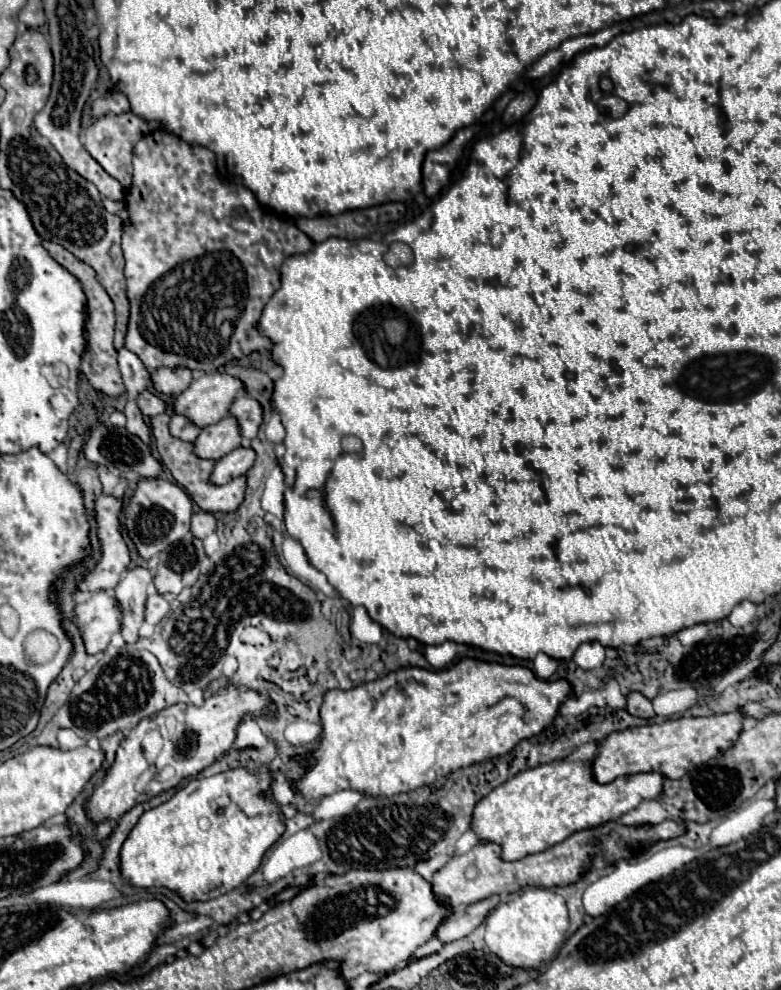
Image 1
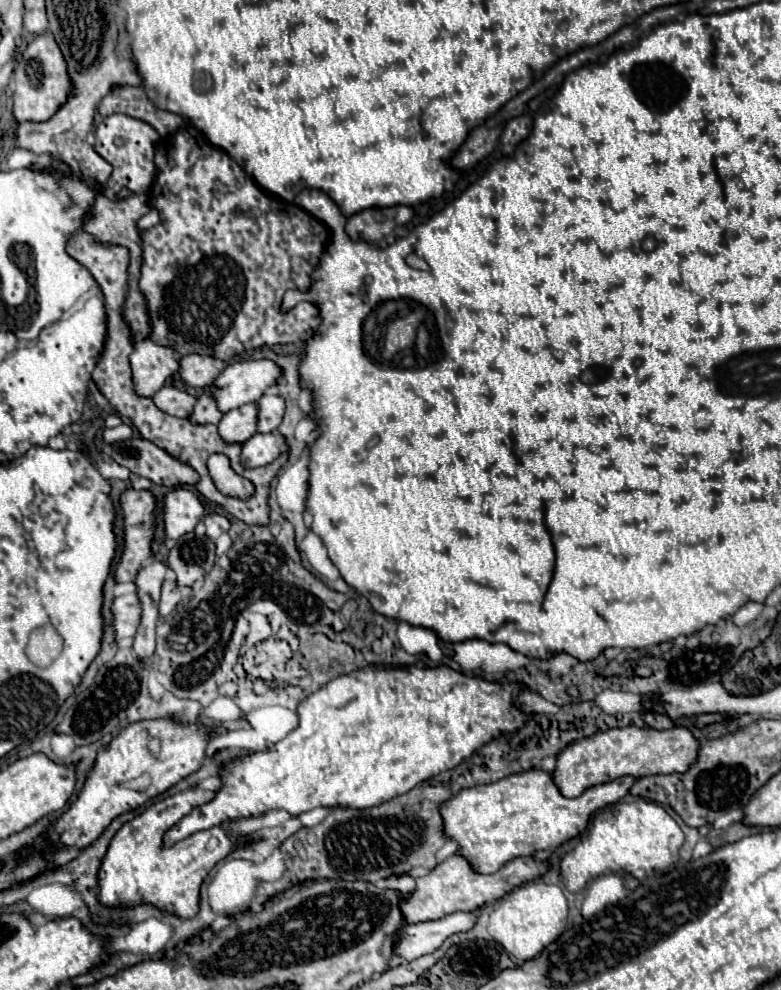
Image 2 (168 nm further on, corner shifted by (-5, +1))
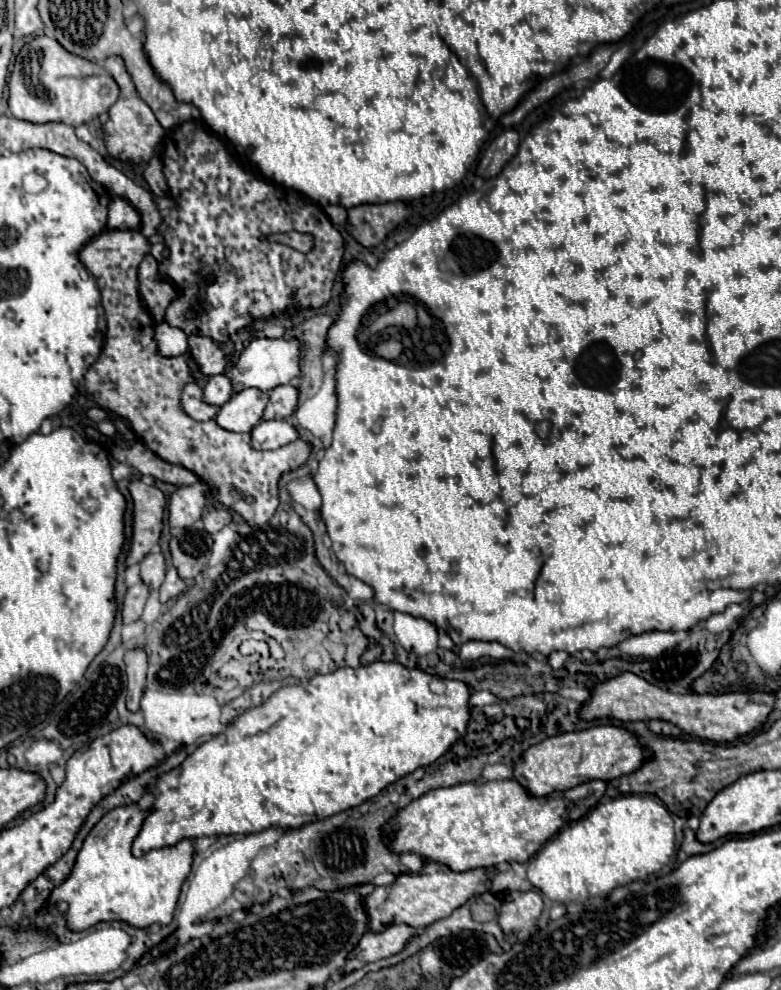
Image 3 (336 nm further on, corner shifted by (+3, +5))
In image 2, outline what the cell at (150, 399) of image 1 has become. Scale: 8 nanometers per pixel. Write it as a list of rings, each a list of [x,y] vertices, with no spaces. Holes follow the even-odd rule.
[[[166,386],[160,388],[152,396],[152,400],[160,410],[164,410],[164,412],[176,416],[176,418],[188,418],[192,414],[194,404],[196,404],[196,398],[192,394],[178,390],[174,386],[172,388],[166,388]]]

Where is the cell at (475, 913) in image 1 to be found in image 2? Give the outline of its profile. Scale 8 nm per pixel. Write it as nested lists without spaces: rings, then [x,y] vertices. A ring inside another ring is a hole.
[[[454,912],[440,920],[402,926],[396,932],[394,956],[412,962],[424,954],[432,954],[442,946],[442,942],[448,936],[470,930],[474,922],[476,922],[476,912]]]

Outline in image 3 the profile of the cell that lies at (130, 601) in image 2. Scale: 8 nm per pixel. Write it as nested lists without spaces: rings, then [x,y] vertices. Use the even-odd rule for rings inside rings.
[[[142,582],[136,584],[136,586],[130,586],[126,590],[126,596],[124,596],[124,602],[122,602],[122,622],[124,624],[136,622],[142,616],[142,610],[144,610],[148,596],[150,596],[148,586],[144,586]]]

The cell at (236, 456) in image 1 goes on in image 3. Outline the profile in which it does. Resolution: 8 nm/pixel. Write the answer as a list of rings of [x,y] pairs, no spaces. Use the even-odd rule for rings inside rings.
[[[262,420],[250,432],[250,442],[254,450],[276,450],[298,438],[298,432],[292,424],[284,420]]]

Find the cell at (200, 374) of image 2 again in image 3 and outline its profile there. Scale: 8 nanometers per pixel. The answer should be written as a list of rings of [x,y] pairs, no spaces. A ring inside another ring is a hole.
[[[188,336],[188,346],[190,346],[190,356],[198,364],[200,372],[206,376],[222,374],[226,370],[226,358],[210,338],[204,336]]]

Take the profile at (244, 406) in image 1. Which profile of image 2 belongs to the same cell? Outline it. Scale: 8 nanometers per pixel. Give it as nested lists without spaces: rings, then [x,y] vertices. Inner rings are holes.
[[[276,386],[268,388],[260,398],[258,406],[260,406],[258,432],[274,432],[284,418],[284,398],[279,396],[278,388]]]

